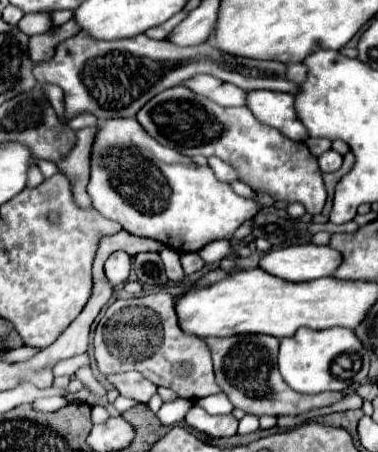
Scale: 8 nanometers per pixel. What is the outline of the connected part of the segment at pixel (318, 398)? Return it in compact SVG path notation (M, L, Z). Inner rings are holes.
M237 334L227 338L205 338L205 344L213 356L215 378L221 390L229 396L235 408L243 408L255 416L297 416L313 408L329 406L343 398L341 392L321 392L321 394L301 394L285 384L277 368L279 338L267 334Z

